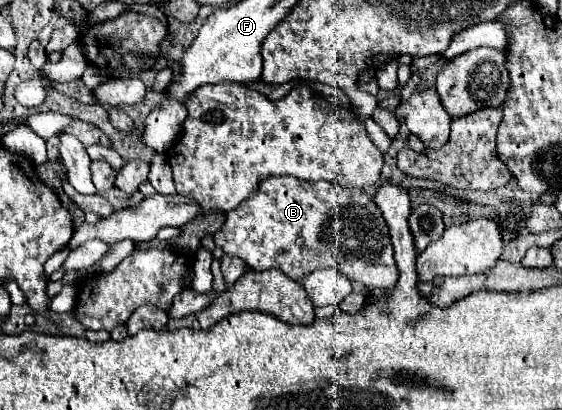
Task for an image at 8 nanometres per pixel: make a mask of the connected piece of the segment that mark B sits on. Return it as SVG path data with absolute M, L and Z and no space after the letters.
M270 177L270 181L264 181L258 189L258 193L254 193L254 197L248 197L238 209L232 209L228 215L226 215L226 223L220 231L216 231L212 235L212 241L224 249L226 255L232 255L232 257L240 257L248 263L250 269L254 271L266 271L266 269L280 269L282 273L286 273L290 279L296 279L296 281L302 281L306 275L310 275L312 271L320 269L320 267L334 267L338 269L342 275L346 275L352 283L358 283L358 285L364 285L368 289L392 289L398 281L398 269L396 269L396 263L394 263L394 251L392 251L392 241L390 241L390 235L388 235L388 225L382 217L382 211L378 209L378 205L374 203L374 197L366 191L366 189L346 189L342 185L334 185L332 181L298 181L294 177Z

